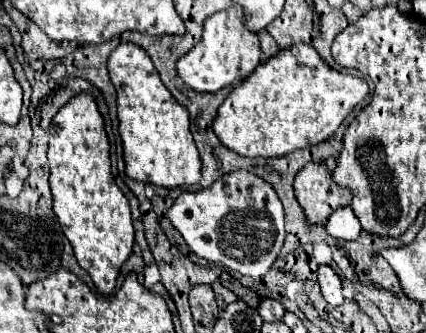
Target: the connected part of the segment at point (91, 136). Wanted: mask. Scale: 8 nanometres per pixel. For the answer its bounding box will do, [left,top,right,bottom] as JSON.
[47,93,133,295]

